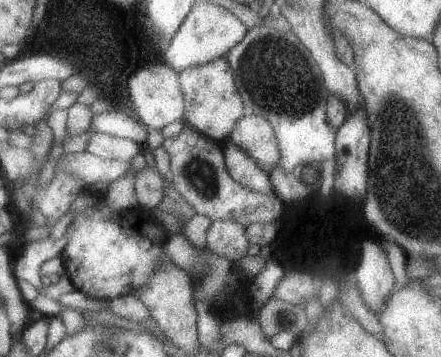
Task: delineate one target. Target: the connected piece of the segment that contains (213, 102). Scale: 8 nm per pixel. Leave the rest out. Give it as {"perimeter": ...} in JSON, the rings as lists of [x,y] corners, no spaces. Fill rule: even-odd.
{"perimeter":[[[228,57],[180,73],[187,99],[185,123],[222,144],[230,141],[238,123],[248,113],[245,99],[237,84],[234,66],[229,62]]]}

